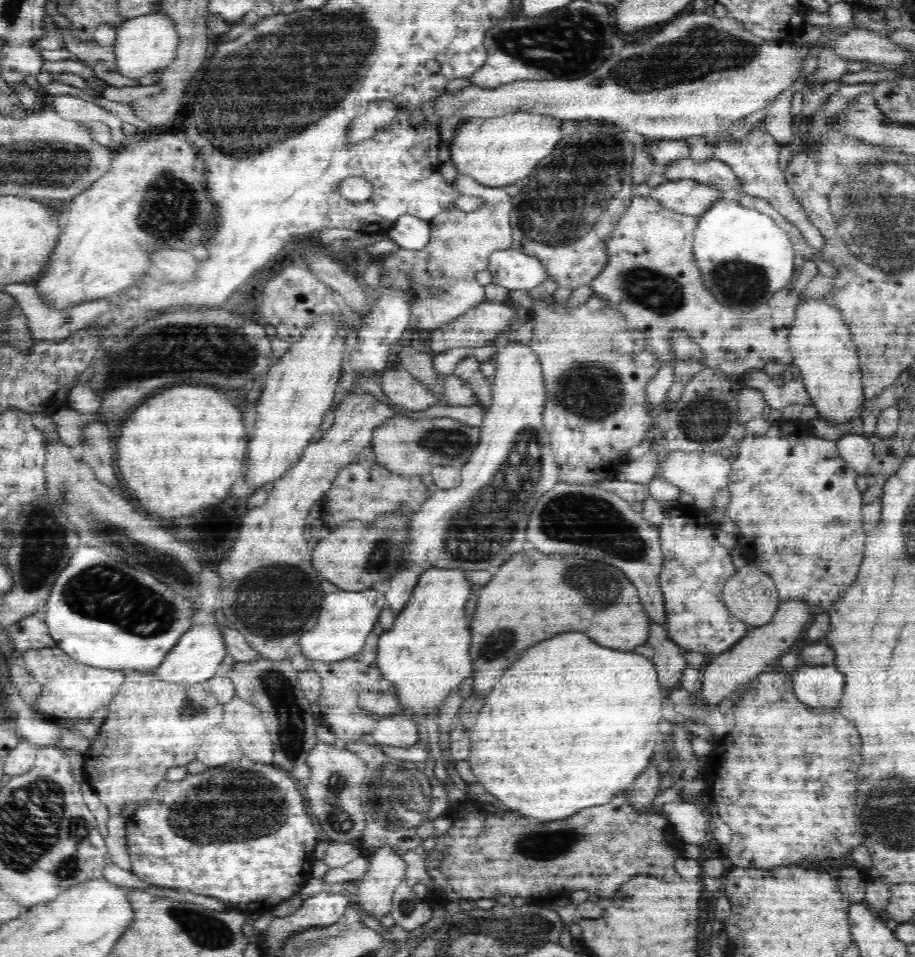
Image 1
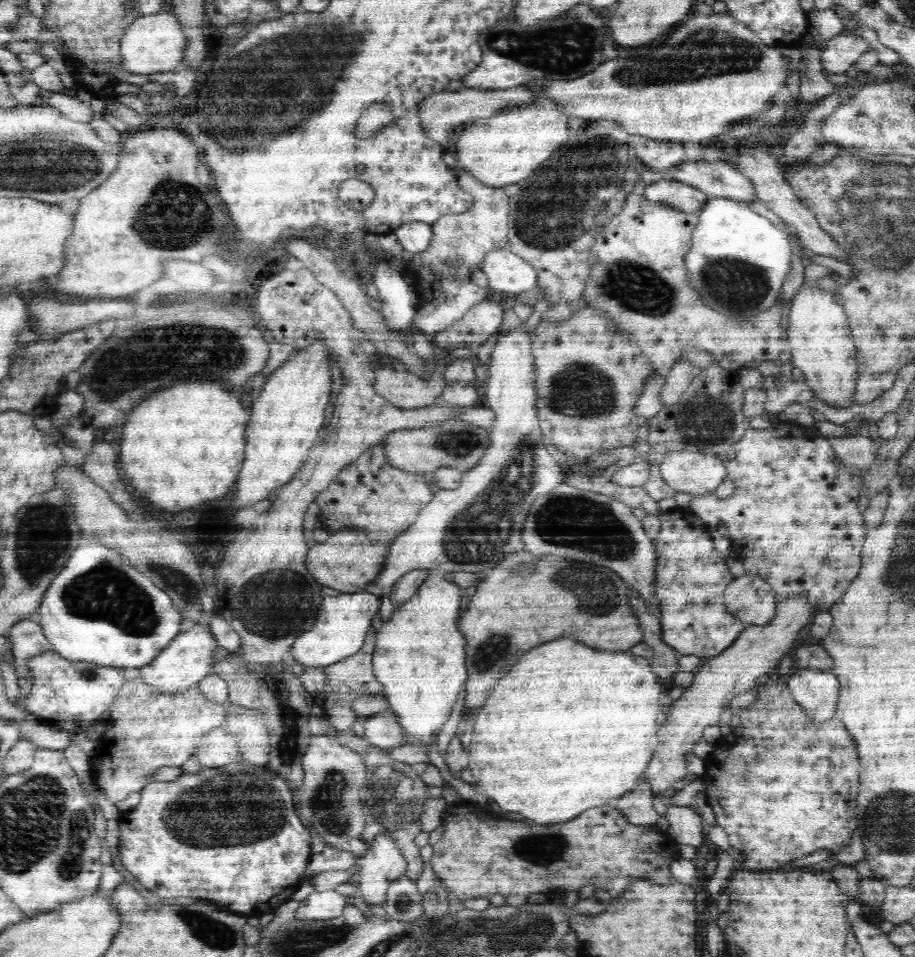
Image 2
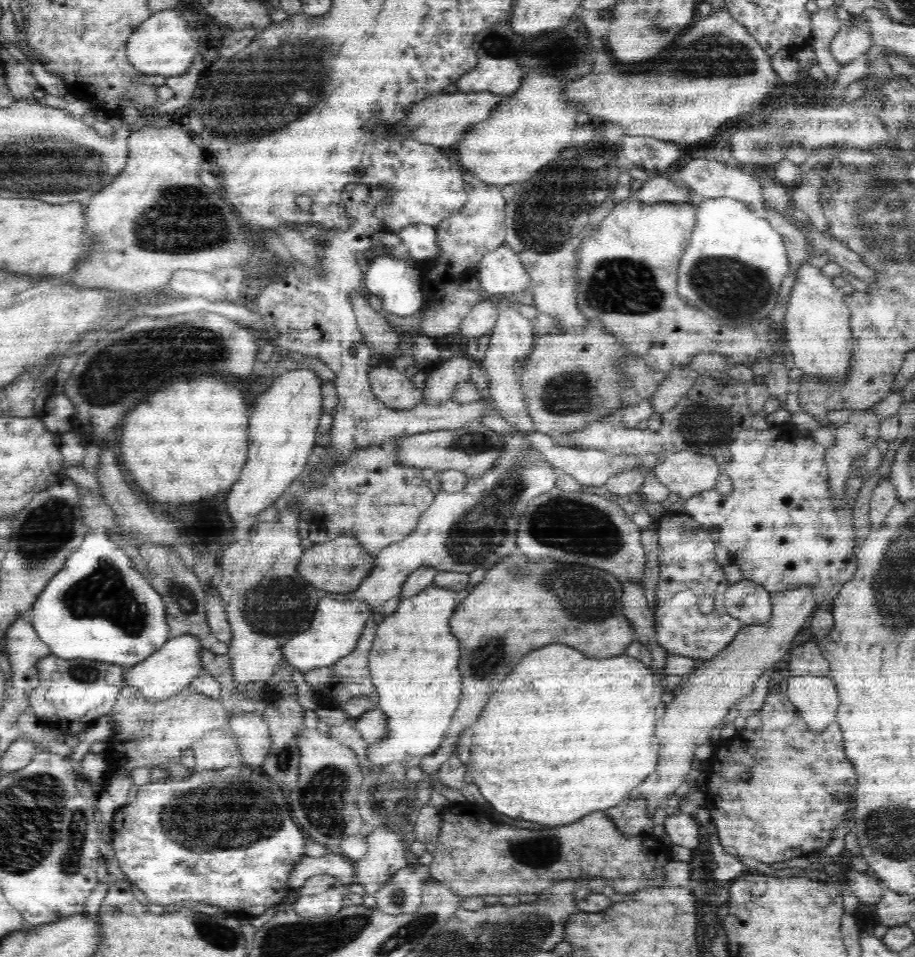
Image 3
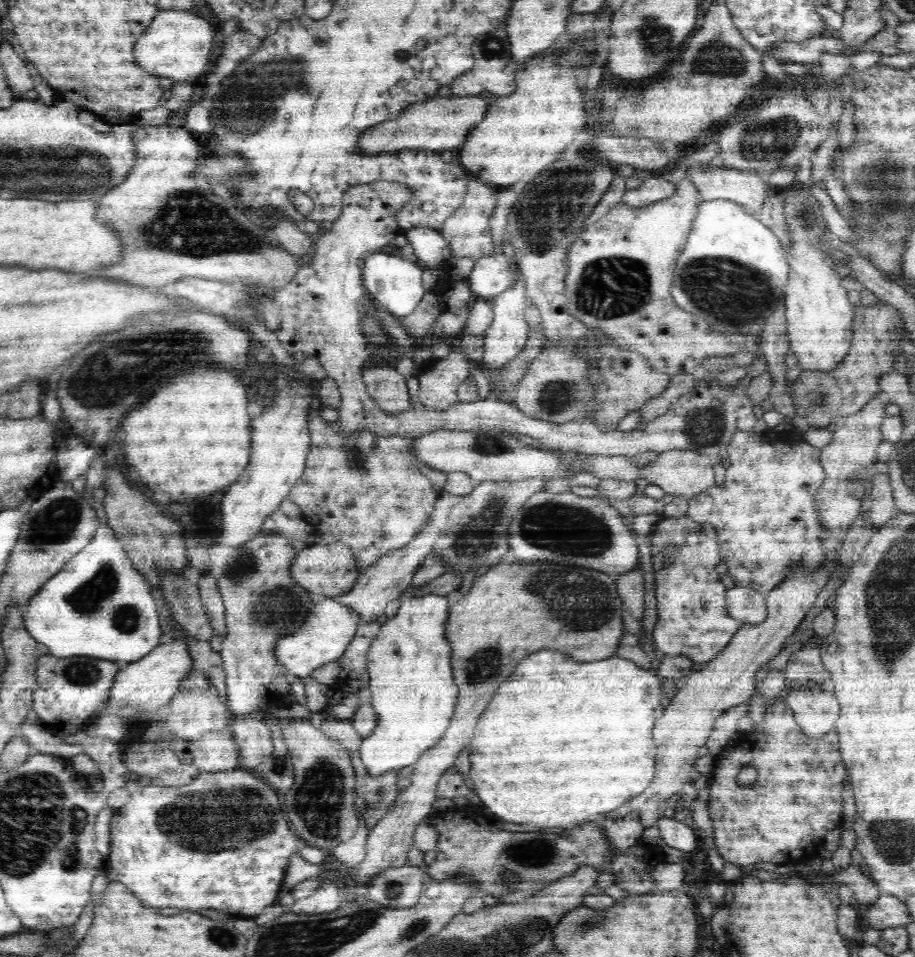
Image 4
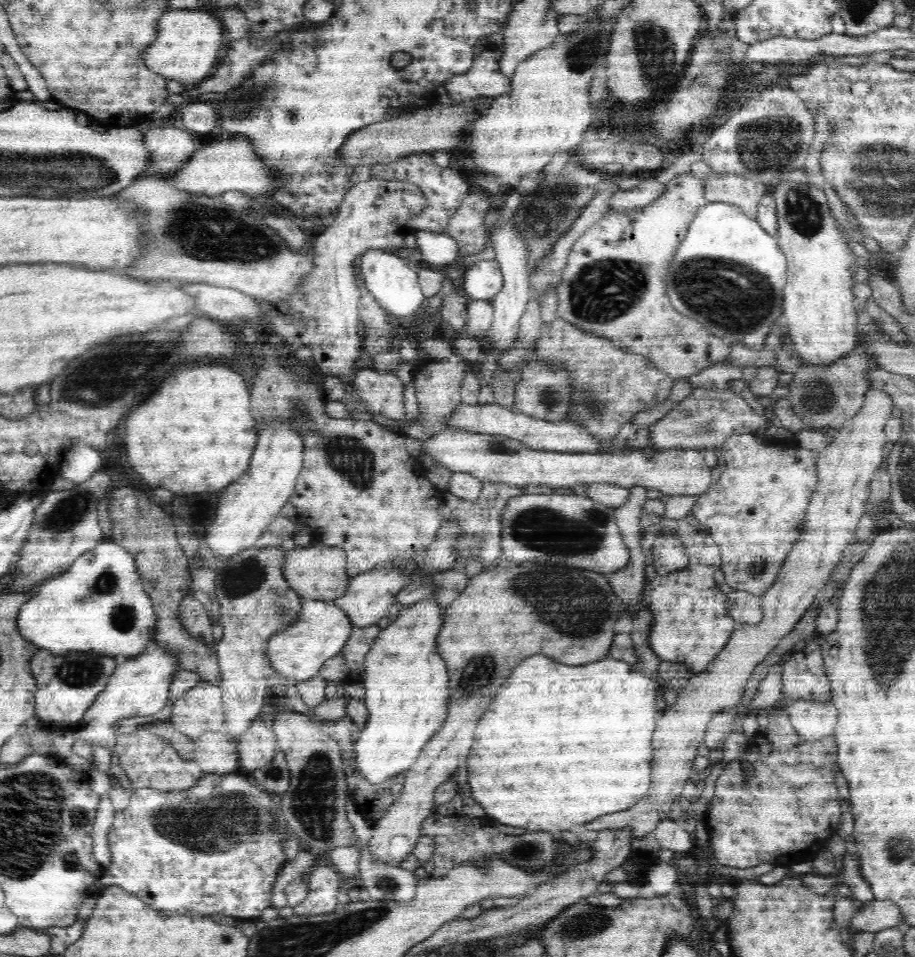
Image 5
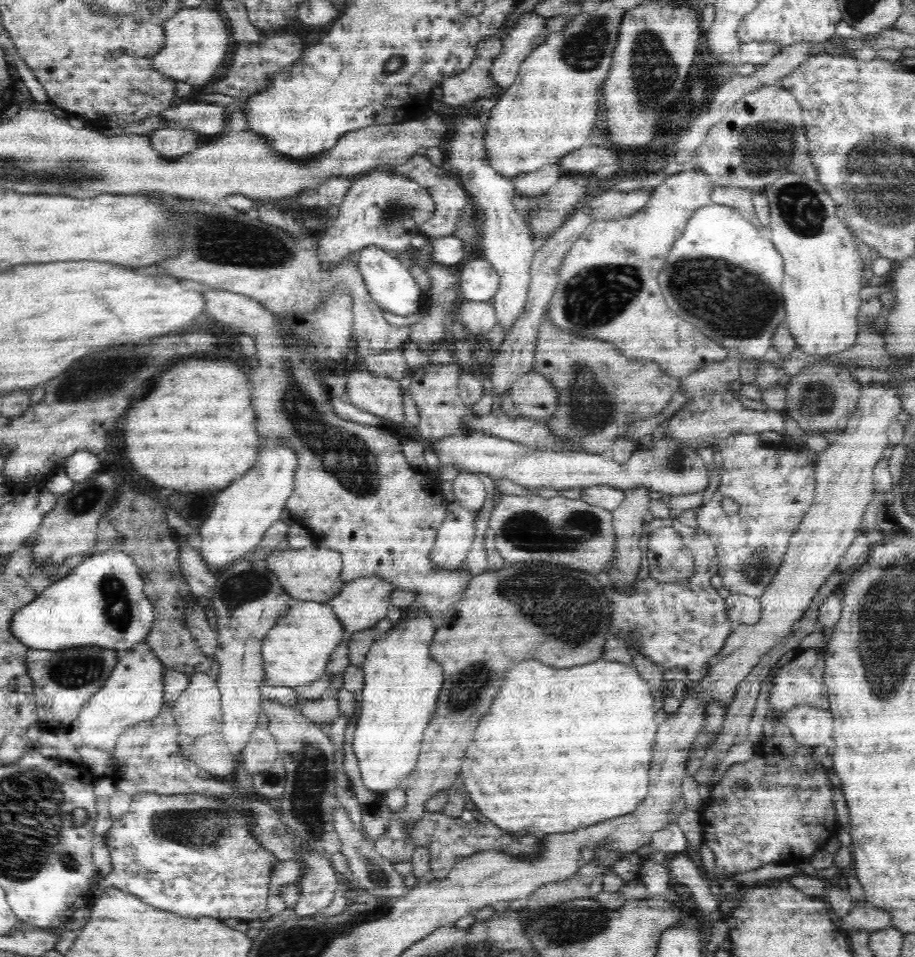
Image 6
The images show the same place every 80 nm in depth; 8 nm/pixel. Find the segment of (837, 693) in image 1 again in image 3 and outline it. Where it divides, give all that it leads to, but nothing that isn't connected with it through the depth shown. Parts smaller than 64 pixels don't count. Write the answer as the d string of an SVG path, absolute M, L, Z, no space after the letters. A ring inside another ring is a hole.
M786 676L783 689L812 732L824 730L836 720L839 696L830 676Z

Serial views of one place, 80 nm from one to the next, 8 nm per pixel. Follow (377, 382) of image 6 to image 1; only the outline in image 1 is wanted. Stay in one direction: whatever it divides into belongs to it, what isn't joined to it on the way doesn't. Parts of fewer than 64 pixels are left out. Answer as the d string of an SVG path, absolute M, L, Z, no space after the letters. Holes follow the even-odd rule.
M406 369L384 370L378 375L382 392L392 404L405 406L412 411L427 409L436 405L432 390L424 387Z

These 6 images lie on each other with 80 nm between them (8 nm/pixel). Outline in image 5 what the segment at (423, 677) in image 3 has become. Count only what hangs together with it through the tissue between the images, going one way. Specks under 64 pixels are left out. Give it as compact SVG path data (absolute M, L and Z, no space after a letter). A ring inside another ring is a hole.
M420 601L402 607L395 621L381 629L365 656L362 681L365 688L364 704L369 712L363 729L358 730L358 740L353 746L358 771L372 784L382 784L390 779L401 779L414 766L420 751L432 740L434 733L446 720L448 702L448 670L437 653L436 639L442 628L440 613L443 609L434 601Z

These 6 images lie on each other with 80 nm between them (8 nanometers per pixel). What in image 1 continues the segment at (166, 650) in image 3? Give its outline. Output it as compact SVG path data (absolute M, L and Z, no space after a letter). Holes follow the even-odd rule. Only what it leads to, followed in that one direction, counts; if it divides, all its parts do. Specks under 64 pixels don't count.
M217 623L194 625L176 642L176 646L164 657L161 665L152 672L162 682L180 684L196 684L207 681L216 674L216 670L226 656L223 634Z

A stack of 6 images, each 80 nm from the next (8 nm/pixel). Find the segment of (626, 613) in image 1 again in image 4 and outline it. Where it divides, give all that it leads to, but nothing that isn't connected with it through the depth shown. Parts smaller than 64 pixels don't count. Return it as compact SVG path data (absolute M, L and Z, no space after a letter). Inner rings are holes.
M520 562L520 564L498 563L485 574L472 581L468 594L449 608L445 621L445 639L452 648L452 672L458 686L457 701L448 728L436 746L425 750L420 758L407 771L410 784L398 793L392 808L373 826L369 832L365 857L358 864L356 880L369 883L369 880L381 870L398 868L407 864L408 852L414 847L414 832L420 822L430 817L432 804L436 802L437 786L442 774L452 768L458 754L470 744L474 726L496 694L498 686L510 676L518 662L538 650L560 650L570 660L576 662L594 662L604 660L615 654L622 635L622 600L618 595L615 577L598 570L586 570L578 566L560 566L556 562Z

